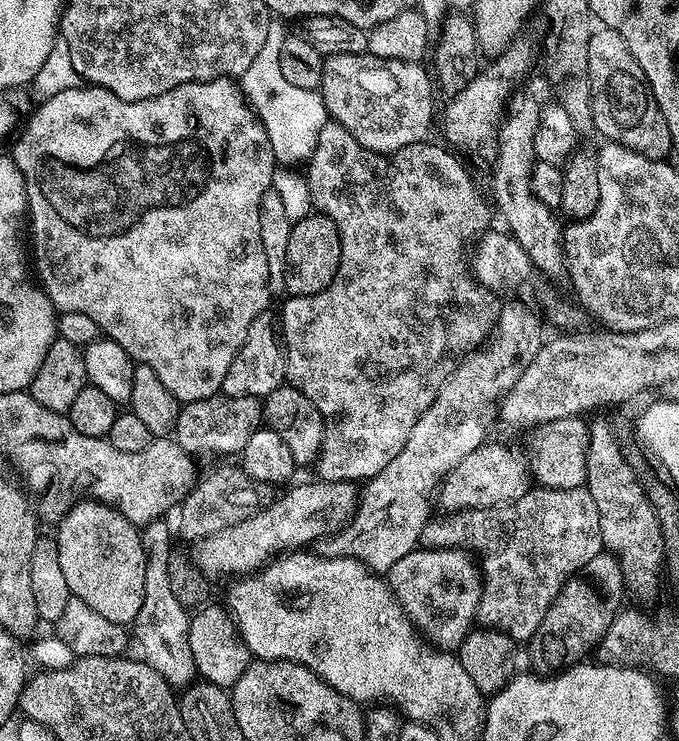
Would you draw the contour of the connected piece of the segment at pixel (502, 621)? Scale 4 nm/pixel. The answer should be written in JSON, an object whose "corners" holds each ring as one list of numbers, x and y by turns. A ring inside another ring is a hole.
{"corners":[[587,487,554,490,554,494,548,494,548,502,536,502,536,520,532,526,524,528,524,534,516,536,504,552,496,554,490,560,490,566,482,566,484,590,480,595,476,620,487,629,504,632,515,642,531,641,564,584,576,576,590,558,602,551,599,535,600,526,594,522,594,509]]}

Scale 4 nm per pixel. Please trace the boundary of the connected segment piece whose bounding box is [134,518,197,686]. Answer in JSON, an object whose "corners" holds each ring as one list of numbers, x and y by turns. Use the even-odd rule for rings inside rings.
{"corners":[[164,518,152,520,143,525,140,533,146,558,146,586,142,594,142,610,138,610,138,618,134,621,134,636,135,639,136,636,140,639,140,648,144,651,143,659,150,667,158,670,158,674,162,674,162,678,166,678,169,684,187,686,197,679,197,675,194,654,190,654,190,616,180,605,178,598,174,598,174,593,170,590,170,574,166,570,166,562,170,562,170,554,174,550,168,522]]}

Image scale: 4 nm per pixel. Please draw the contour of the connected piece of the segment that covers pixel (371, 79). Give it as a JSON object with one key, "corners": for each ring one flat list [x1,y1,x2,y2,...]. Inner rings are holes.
{"corners":[[342,50,325,59,318,91,329,117,354,134,362,147,371,152,391,154,429,139,436,104,432,101,434,80,424,66,420,62,383,60,371,54]]}

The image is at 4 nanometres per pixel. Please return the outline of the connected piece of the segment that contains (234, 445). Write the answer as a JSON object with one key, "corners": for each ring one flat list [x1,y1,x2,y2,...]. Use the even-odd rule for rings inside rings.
{"corners":[[217,394,181,407,176,419,174,440,193,458,232,456,235,452,237,455,243,453,246,442,250,442,250,434,261,428,263,420,264,405,257,397,234,398]]}

